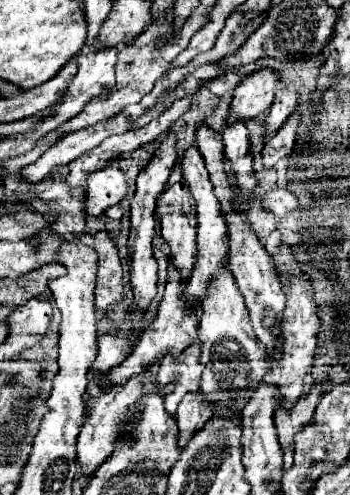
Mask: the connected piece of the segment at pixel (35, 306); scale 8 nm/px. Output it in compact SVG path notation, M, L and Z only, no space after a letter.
M30 298L24 306L18 306L10 316L10 336L38 334L44 336L52 320L52 304L44 298Z

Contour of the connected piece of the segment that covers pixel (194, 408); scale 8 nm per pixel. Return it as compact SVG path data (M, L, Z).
M194 392L194 394L186 394L186 398L180 402L178 410L176 410L176 418L178 418L178 430L180 430L180 440L178 446L184 448L186 442L190 440L190 436L200 430L208 420L210 420L210 402L206 402L202 398L202 392Z

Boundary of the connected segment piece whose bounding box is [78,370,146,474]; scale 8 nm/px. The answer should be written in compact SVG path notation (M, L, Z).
M144 370L144 374L138 374L138 376L130 378L126 384L108 384L108 386L98 386L98 380L94 376L90 378L90 384L86 388L86 422L84 422L84 426L82 426L82 430L78 434L78 462L80 462L84 474L94 474L94 470L112 454L114 444L116 444L116 440L120 436L118 426L120 426L122 418L126 418L128 410L138 402L140 394L142 394L142 388L144 388L144 382L142 382L144 376L146 376L146 370Z

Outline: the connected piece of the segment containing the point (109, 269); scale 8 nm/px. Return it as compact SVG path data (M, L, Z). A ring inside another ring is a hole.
M106 230L94 234L94 250L98 254L98 278L96 278L96 308L110 314L122 294L122 262L118 248Z

